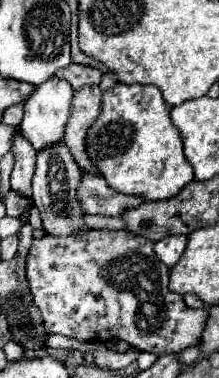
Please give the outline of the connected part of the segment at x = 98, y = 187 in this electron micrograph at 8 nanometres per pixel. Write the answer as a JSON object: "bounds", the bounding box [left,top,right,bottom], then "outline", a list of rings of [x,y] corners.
{"bounds":[79,172,143,216],"outline":[[[87,172],[83,174],[79,186],[79,200],[85,212],[97,216],[121,216],[123,212],[137,208],[143,202],[141,196],[127,196],[115,192],[111,186],[105,184],[103,176]]]}

